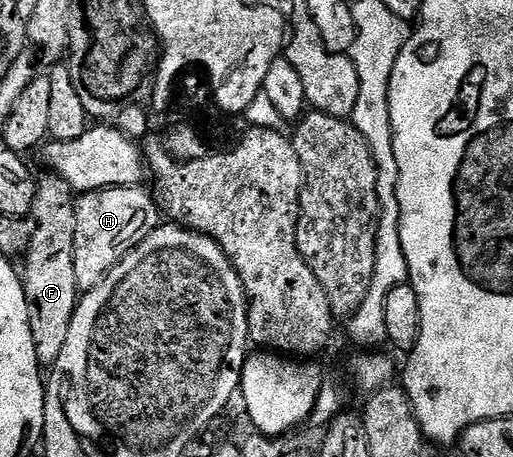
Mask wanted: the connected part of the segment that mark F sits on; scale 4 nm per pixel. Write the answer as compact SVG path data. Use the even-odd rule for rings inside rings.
M46 175L38 181L38 190L34 206L30 212L32 228L30 230L30 245L24 254L26 270L21 270L22 286L28 303L28 323L32 327L32 343L36 347L36 359L39 366L52 367L56 359L60 359L60 351L64 351L64 342L68 340L68 327L72 327L72 315L80 300L80 290L76 283L76 211L74 203L76 194L70 185L59 177Z

